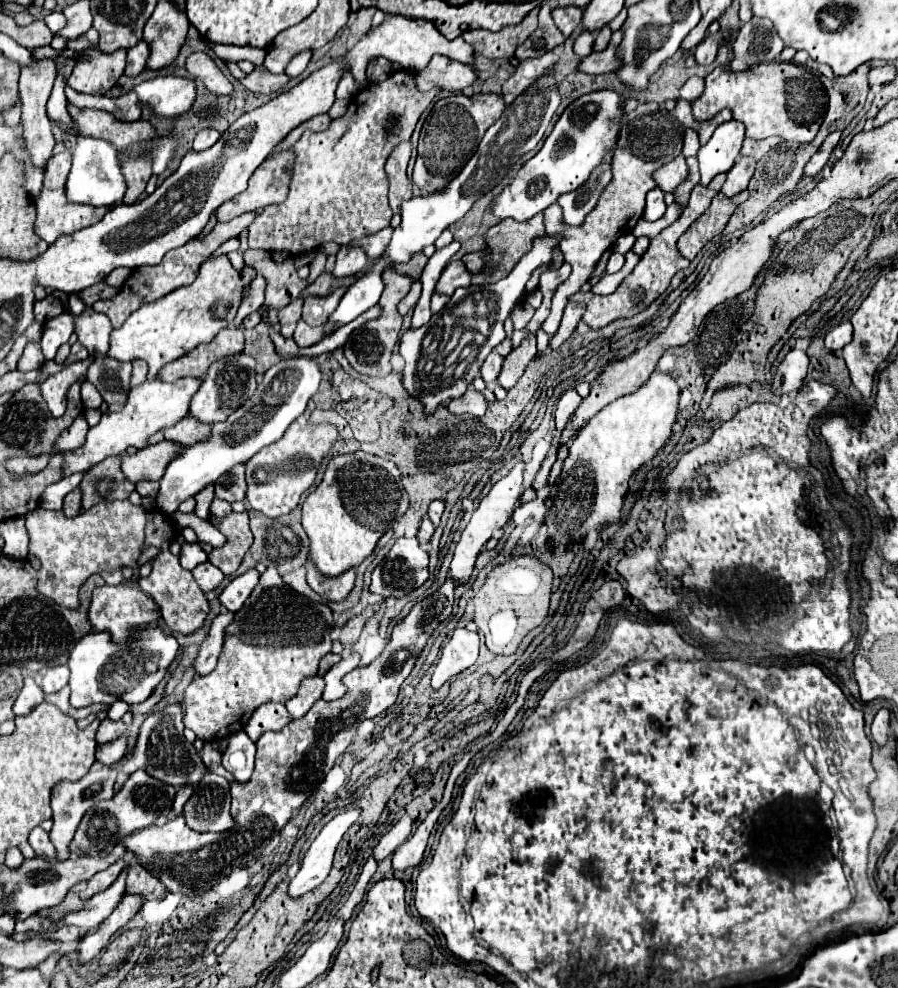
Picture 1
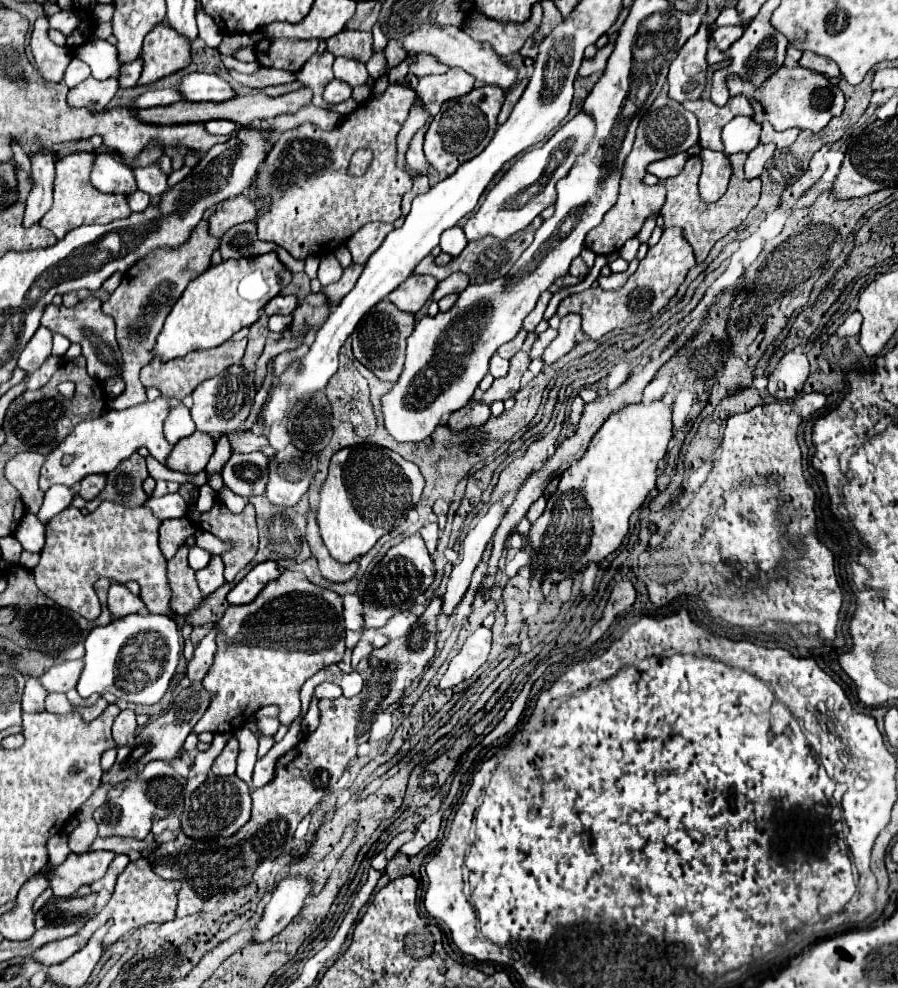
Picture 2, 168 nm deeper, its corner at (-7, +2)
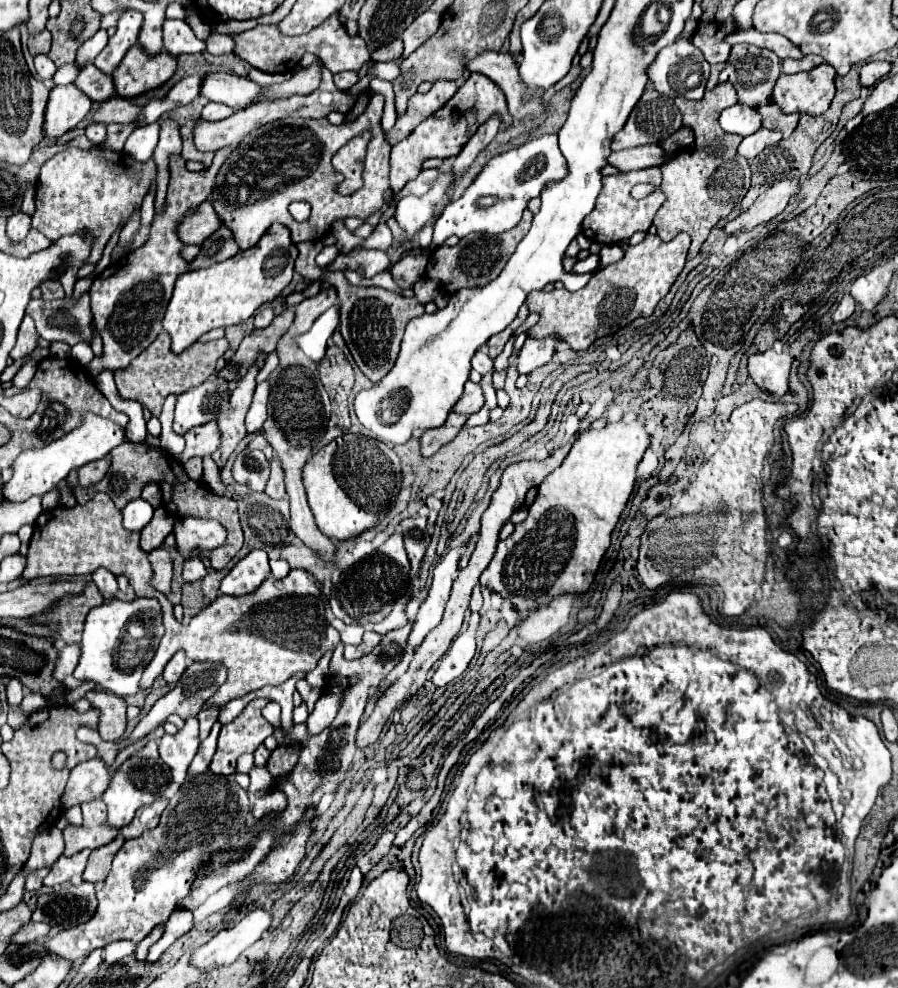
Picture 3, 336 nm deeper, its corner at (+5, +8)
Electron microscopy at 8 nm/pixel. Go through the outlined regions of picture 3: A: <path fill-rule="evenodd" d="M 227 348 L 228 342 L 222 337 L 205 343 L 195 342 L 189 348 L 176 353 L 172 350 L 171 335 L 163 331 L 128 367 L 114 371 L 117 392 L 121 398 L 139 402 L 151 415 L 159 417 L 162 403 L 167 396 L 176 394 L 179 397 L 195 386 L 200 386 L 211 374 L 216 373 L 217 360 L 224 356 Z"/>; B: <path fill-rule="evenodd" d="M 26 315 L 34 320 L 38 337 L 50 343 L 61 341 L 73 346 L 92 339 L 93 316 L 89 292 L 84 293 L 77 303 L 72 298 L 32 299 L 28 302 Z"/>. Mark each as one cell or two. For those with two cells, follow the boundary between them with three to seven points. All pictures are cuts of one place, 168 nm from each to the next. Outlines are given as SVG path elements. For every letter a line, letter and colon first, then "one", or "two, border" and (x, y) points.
A: one
B: one

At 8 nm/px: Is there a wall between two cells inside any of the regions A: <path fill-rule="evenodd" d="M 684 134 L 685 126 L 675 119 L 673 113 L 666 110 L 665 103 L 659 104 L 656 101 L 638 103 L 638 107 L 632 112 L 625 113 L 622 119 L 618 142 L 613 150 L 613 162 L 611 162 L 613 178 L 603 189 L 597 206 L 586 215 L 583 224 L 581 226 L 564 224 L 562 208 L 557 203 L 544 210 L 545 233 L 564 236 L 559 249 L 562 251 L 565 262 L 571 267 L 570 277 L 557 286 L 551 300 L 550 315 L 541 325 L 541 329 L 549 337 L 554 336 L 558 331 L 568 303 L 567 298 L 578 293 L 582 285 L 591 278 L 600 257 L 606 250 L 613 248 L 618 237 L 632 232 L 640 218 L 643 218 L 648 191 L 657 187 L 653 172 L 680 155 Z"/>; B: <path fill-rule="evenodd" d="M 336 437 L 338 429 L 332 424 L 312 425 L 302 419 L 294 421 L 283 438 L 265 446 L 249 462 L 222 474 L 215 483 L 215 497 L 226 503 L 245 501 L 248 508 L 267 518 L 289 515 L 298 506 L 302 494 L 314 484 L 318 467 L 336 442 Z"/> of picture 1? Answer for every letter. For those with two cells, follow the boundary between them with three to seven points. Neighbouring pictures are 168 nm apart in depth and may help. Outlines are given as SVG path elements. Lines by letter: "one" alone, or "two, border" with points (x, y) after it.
A: one
B: two, border (245, 464), (246, 482), (245, 500)

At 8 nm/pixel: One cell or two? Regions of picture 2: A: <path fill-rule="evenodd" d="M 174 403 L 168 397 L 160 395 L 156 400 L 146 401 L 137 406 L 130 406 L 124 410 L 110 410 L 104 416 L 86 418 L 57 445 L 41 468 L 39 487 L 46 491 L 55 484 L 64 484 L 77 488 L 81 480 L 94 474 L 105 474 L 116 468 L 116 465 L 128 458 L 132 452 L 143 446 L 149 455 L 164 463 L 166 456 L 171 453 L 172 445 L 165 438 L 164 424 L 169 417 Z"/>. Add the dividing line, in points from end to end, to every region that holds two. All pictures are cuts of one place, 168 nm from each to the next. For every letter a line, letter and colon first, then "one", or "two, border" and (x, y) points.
A: one

